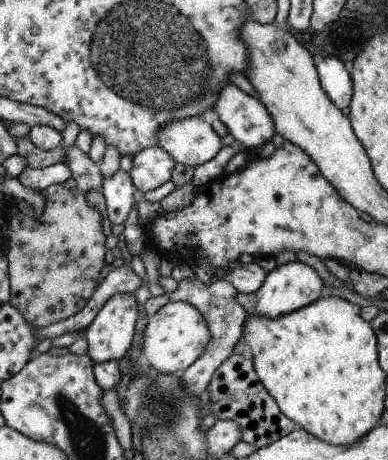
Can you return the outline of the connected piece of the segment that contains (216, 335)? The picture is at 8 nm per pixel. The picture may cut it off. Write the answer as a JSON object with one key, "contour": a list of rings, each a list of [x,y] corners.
{"contour":[[[195,274],[178,282],[176,290],[168,294],[170,301],[192,303],[204,315],[211,330],[210,342],[201,354],[201,357],[184,372],[181,372],[179,376],[185,384],[185,389],[189,390],[191,396],[198,395],[200,397],[206,392],[209,382],[218,370],[218,367],[229,356],[234,354],[235,346],[243,337],[243,320],[246,310],[235,301],[236,293],[238,293],[237,290],[221,277],[206,283],[200,281]]]}

